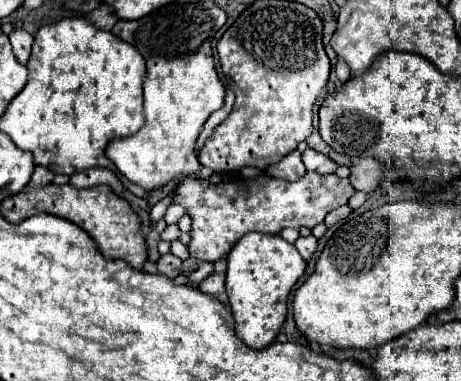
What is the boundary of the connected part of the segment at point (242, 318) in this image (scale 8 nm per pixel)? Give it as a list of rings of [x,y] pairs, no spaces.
[[[247,233],[227,255],[227,297],[235,319],[237,337],[251,349],[267,347],[279,333],[287,315],[287,297],[305,273],[305,261],[299,251],[281,235]]]

